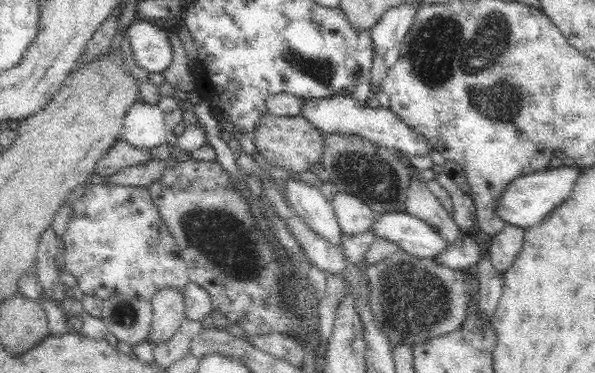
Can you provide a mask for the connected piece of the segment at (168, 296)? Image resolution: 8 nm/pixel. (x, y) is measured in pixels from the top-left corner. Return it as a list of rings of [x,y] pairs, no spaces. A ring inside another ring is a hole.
[[[175,288],[158,291],[152,299],[152,324],[146,337],[151,347],[169,341],[181,327],[185,302],[183,294]]]

